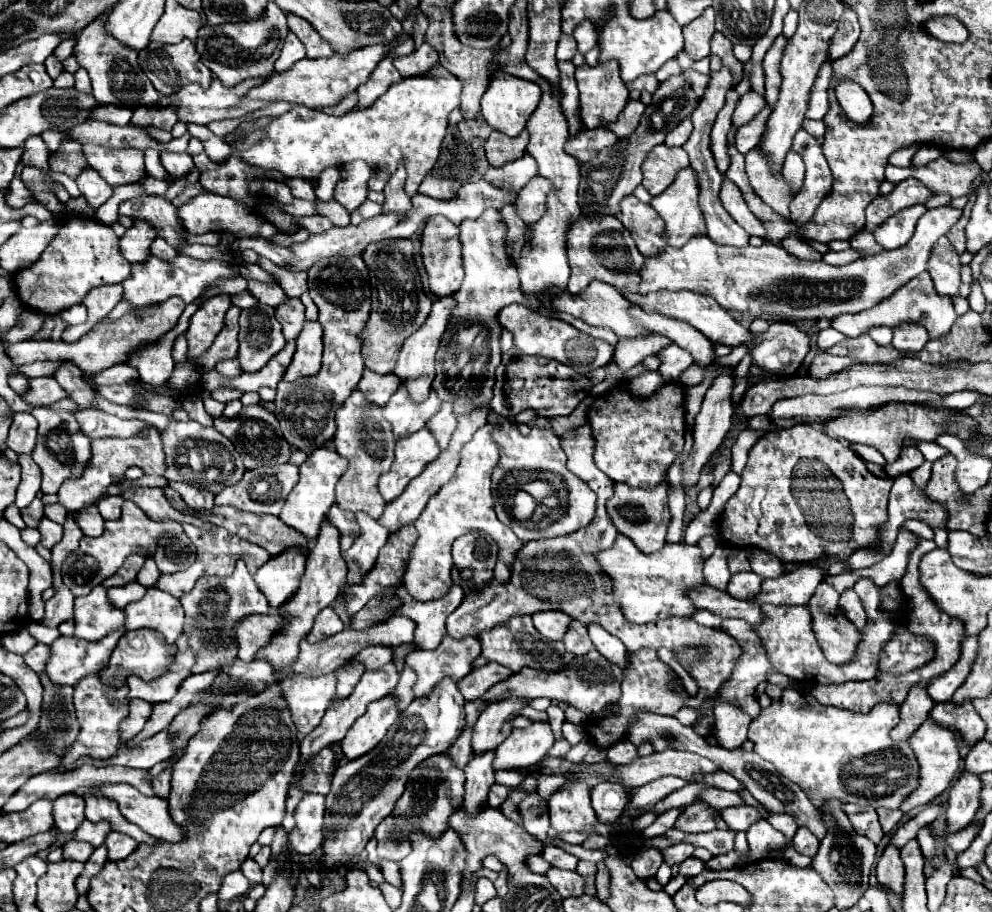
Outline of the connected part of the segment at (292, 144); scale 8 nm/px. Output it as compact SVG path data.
M437 66L425 76L395 82L371 108L347 112L345 116L329 116L321 110L293 106L265 126L265 142L257 142L253 150L245 150L241 160L261 170L279 170L287 178L301 176L309 180L315 180L325 168L341 168L345 162L357 158L387 174L393 174L399 162L405 162L405 192L413 196L425 174L437 164L447 118L459 106L459 96L461 82Z

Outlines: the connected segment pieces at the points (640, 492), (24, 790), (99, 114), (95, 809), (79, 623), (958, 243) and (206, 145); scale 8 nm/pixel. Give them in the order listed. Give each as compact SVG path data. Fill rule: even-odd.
M661 480L655 488L631 488L627 484L615 484L615 496L607 502L607 510L617 530L629 536L641 552L651 554L665 546L665 534L671 520L665 480Z
M81 766L77 770L71 770L71 772L61 772L61 774L49 774L49 772L43 772L43 774L37 774L33 778L27 780L25 786L21 786L11 798L9 802L3 806L3 814L5 812L19 812L19 810L25 810L29 808L35 800L39 798L49 798L49 800L55 800L59 798L61 794L69 794L69 792L75 792L79 786L93 786L93 784L131 784L133 788L137 788L139 792L143 794L153 794L151 786L149 786L149 780L145 780L145 770L133 770L133 768L123 768L123 766L109 766L109 768L93 768L93 766Z
M103 106L93 110L93 114L89 114L87 120L101 120L101 122L109 122L109 124L117 124L117 126L127 126L131 118L131 110L129 108L119 108L119 106Z
M85 794L85 816L91 822L101 822L103 818L109 818L113 830L119 830L123 834L129 834L139 844L157 844L157 838L143 832L139 826L133 826L125 818L121 818L121 812L117 810L117 802L111 802L111 798L105 798L105 794Z
M95 586L85 598L75 598L75 638L97 642L113 630L121 630L125 616L113 608L105 588Z
M969 204L963 208L963 216L959 218L959 222L955 224L955 228L949 230L947 238L949 242L953 244L953 248L957 250L957 254L963 254L965 252L965 226L967 226L967 220L969 220Z
M189 124L187 130L191 132L191 136L195 136L203 144L203 150L209 156L211 162L221 164L221 162L227 162L229 160L229 146L221 138L217 138L207 126Z

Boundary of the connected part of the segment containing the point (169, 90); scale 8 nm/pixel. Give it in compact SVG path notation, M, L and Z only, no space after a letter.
M183 40L179 44L157 44L157 42L149 44L143 52L139 52L139 66L145 72L145 76L153 82L155 90L165 94L165 96L171 96L177 90L181 90L181 86L193 84L193 82L207 88L211 84L211 78L213 78L211 70L201 62L199 54L195 50L195 44L189 40Z

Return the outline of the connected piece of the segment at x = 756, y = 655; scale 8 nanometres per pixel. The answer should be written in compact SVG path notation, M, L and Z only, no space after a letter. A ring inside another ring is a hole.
M727 618L727 620L721 622L721 630L729 632L733 638L737 638L737 642L741 642L743 654L741 654L741 658L737 660L737 666L733 668L733 674L729 676L729 680L725 680L725 682L721 684L721 690L717 690L717 698L719 698L719 700L725 700L725 702L731 702L731 704L735 704L735 706L739 706L739 708L743 708L751 718L757 718L757 714L761 712L761 708L759 708L759 704L757 704L755 692L757 692L757 686L759 686L761 682L765 682L765 676L767 676L767 672L771 670L771 664L769 664L769 660L767 660L767 656L765 656L765 648L761 646L761 640L759 640L759 636L755 634L755 630L753 630L745 620Z

